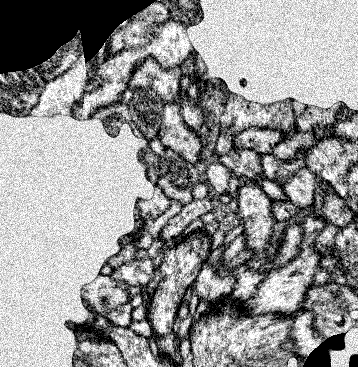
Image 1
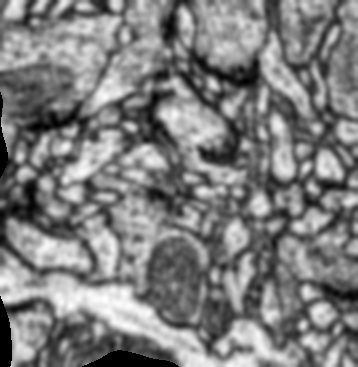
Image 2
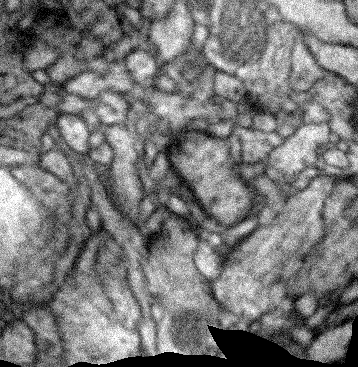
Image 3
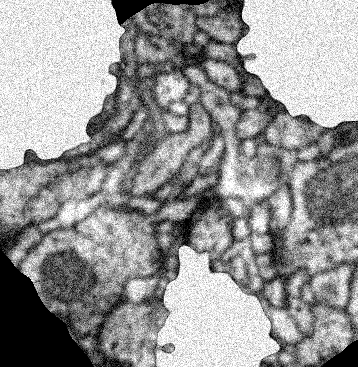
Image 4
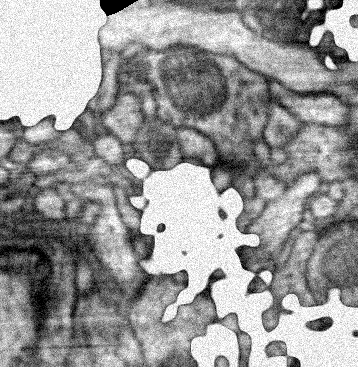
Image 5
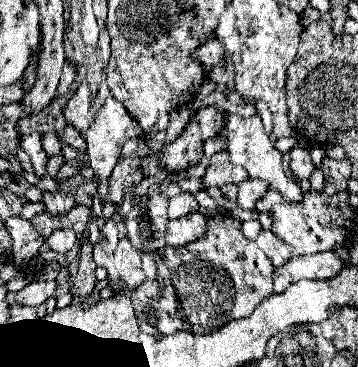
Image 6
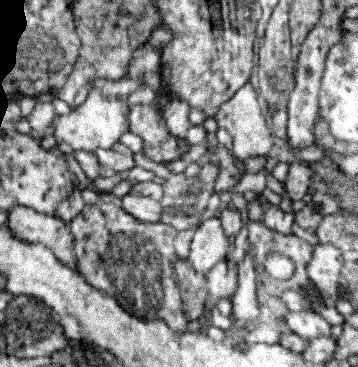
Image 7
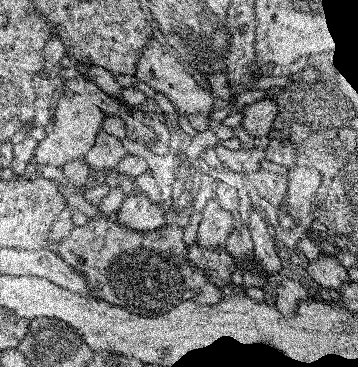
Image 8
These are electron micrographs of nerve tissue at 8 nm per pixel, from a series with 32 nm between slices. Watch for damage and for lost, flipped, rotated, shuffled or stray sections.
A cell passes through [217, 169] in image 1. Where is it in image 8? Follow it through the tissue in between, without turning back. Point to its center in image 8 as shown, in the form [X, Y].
[227, 195]

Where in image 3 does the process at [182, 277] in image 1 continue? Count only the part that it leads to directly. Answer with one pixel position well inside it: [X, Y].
[201, 161]

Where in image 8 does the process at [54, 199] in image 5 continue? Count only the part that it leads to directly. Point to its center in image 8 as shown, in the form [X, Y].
[261, 115]

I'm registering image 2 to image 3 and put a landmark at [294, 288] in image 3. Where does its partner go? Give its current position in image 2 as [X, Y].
[113, 19]

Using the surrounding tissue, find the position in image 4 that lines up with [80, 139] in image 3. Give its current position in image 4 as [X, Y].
[171, 96]

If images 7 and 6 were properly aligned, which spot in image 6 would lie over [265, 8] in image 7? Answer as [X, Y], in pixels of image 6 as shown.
[102, 16]

